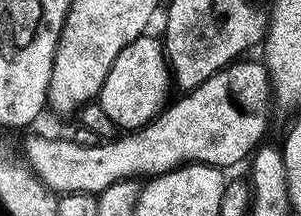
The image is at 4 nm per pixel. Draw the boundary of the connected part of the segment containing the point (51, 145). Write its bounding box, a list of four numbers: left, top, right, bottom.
[22,61,274,197]

